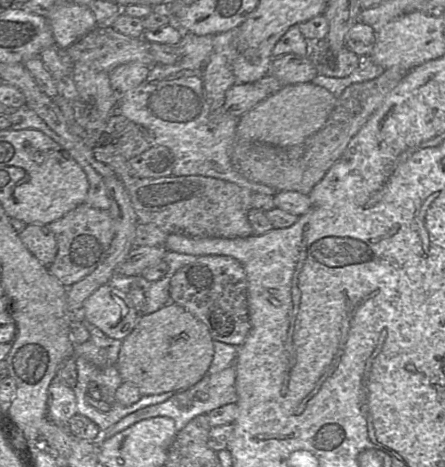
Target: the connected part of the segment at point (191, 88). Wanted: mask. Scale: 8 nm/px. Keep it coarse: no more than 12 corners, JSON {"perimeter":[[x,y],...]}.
{"perimeter":[[238,31],[183,33],[115,112],[200,175],[253,193],[229,157]]}

